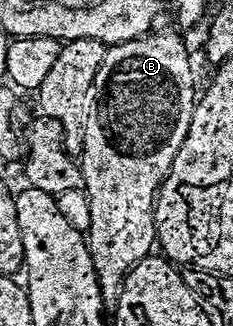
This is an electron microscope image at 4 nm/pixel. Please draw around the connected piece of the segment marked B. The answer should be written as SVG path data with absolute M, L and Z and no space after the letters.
M152 30L146 36L139 36L129 42L112 44L108 47L105 58L101 62L101 70L97 70L95 79L95 95L91 102L91 113L87 119L87 133L81 153L81 167L83 169L83 188L89 198L89 230L85 234L87 249L93 258L93 270L97 274L99 289L103 295L103 303L107 306L114 306L119 301L119 295L123 289L125 278L129 270L141 258L152 255L156 247L155 239L155 196L159 193L159 188L163 180L169 174L173 166L173 158L177 158L177 150L181 150L181 142L185 142L185 134L189 130L191 115L195 109L197 99L197 88L195 92L195 76L191 73L191 56L187 53L187 48L183 45L183 40L175 32L159 32Z

